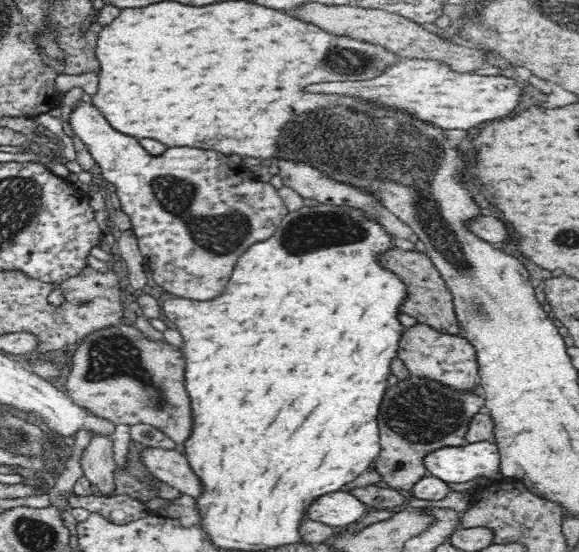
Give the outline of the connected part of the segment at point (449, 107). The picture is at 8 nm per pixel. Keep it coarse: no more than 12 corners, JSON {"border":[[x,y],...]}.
{"border":[[402,58],[374,80],[314,84],[446,130],[508,116],[521,85]]}

